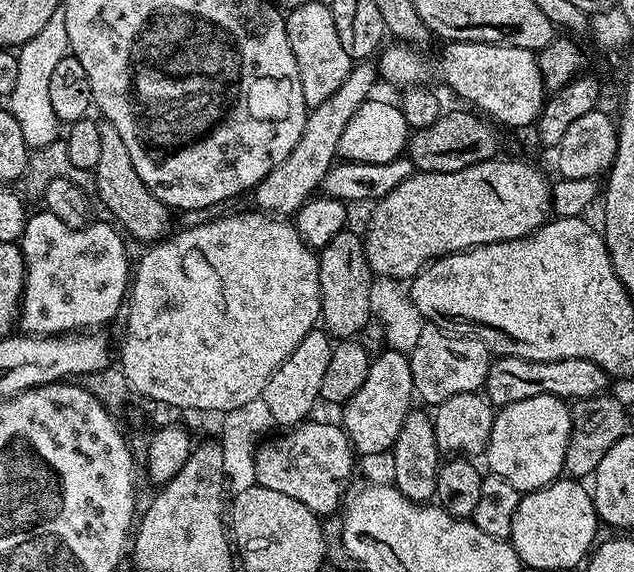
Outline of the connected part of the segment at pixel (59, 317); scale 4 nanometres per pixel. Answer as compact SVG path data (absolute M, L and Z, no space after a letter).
M38 210L38 214L30 213L26 217L19 239L21 258L25 261L25 285L19 307L20 329L34 336L52 336L101 328L104 322L116 316L120 306L122 309L131 285L131 258L129 262L129 254L125 251L126 239L113 224L108 226L105 222L94 220L83 228L72 230L49 210Z

